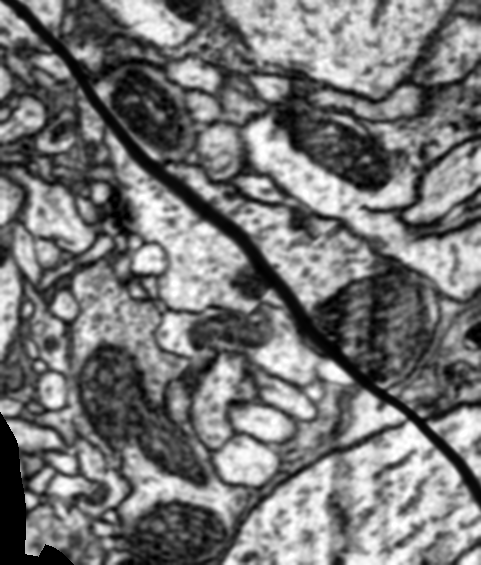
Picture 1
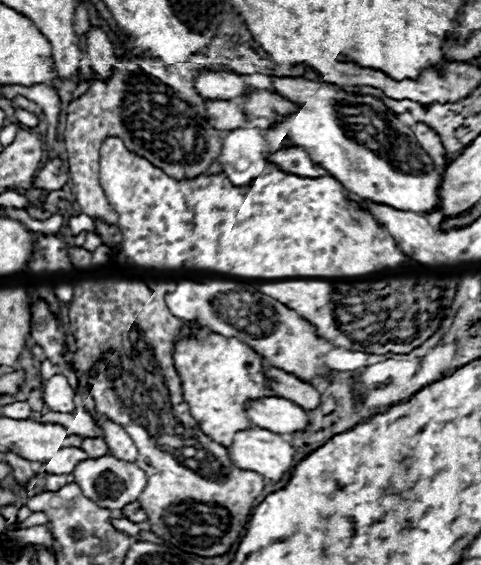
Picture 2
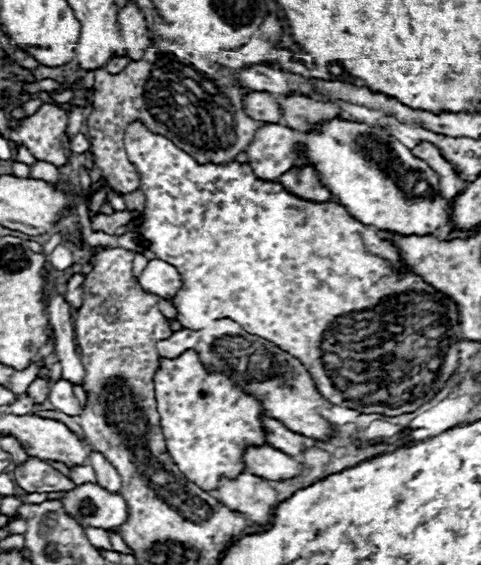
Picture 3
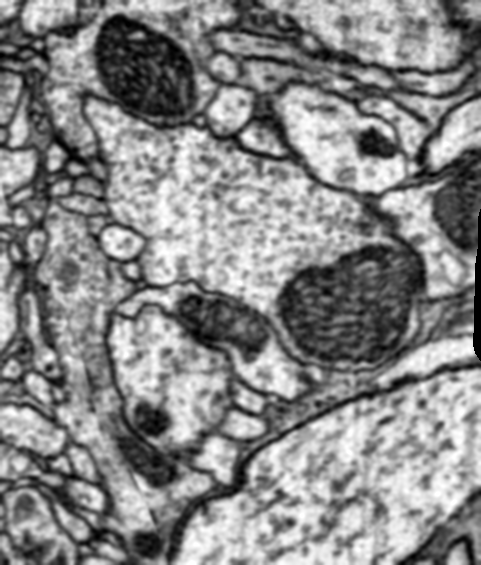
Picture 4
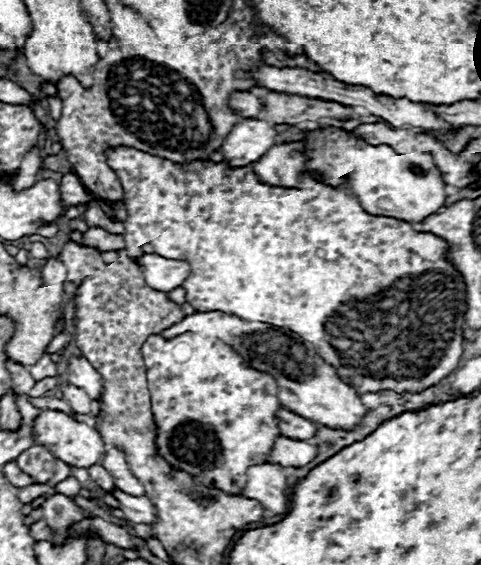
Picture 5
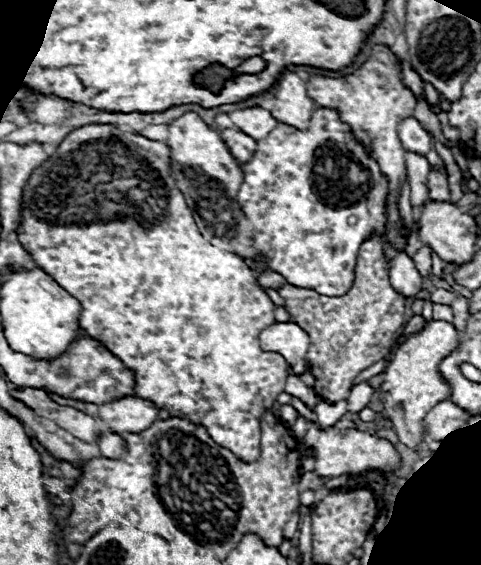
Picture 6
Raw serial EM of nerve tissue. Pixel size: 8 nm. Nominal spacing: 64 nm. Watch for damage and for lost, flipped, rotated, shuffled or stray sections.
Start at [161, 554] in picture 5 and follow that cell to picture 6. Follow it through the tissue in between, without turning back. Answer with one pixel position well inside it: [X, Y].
[411, 78]

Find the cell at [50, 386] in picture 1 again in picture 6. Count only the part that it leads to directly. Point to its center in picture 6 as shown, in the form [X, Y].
[422, 258]

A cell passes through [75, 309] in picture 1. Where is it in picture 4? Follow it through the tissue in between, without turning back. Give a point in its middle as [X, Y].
[35, 247]

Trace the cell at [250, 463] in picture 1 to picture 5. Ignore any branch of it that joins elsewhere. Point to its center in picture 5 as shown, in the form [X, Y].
[267, 484]

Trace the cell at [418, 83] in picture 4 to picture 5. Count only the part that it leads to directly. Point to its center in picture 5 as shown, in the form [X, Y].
[465, 113]

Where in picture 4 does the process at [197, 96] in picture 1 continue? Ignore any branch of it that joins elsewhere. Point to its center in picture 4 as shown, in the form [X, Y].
[228, 70]

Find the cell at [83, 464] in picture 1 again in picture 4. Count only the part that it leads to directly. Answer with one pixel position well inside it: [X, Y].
[82, 462]

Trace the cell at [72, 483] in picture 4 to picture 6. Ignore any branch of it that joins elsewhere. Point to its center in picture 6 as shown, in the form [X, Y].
[414, 137]

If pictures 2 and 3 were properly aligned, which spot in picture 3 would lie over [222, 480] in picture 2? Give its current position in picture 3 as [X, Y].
[200, 517]

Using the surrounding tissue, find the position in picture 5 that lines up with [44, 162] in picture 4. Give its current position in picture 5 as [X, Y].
[59, 198]

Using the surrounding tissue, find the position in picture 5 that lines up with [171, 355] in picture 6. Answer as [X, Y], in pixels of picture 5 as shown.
[265, 209]

